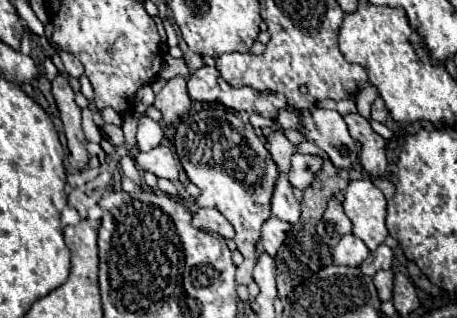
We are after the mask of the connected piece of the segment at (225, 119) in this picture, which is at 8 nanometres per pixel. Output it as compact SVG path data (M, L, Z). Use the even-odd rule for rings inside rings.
M225 108L187 112L177 124L175 150L189 180L201 188L197 204L219 210L233 224L233 240L237 242L237 250L243 254L243 264L237 268L235 280L237 284L249 284L253 280L251 270L257 260L255 244L259 240L259 228L271 216L271 194L279 174L275 162L253 128L247 128L235 112ZM257 170L259 182L245 182L251 180L247 174Z

